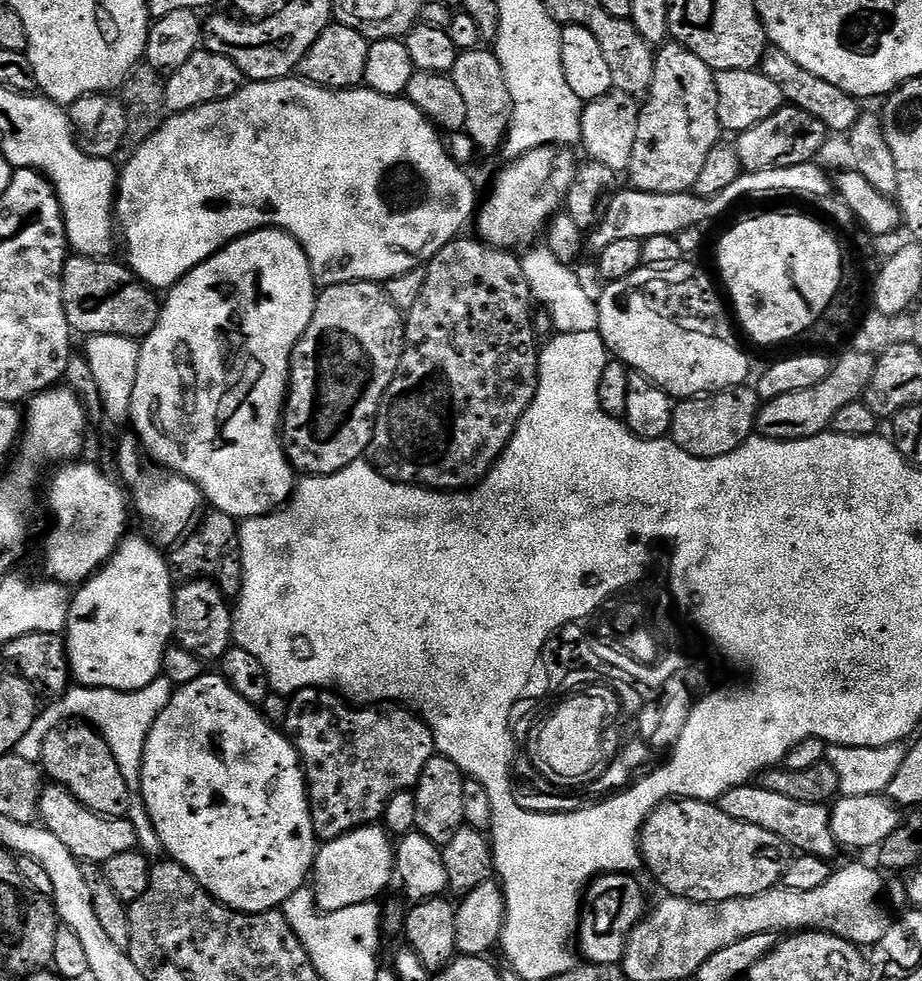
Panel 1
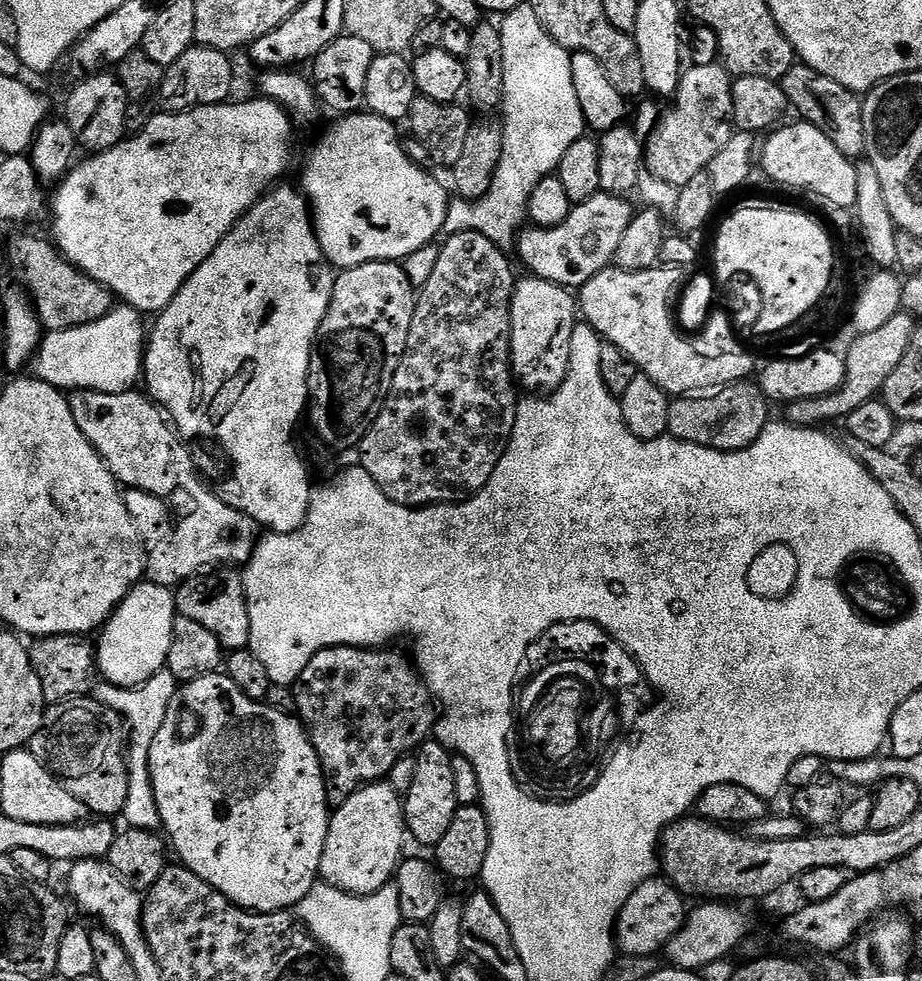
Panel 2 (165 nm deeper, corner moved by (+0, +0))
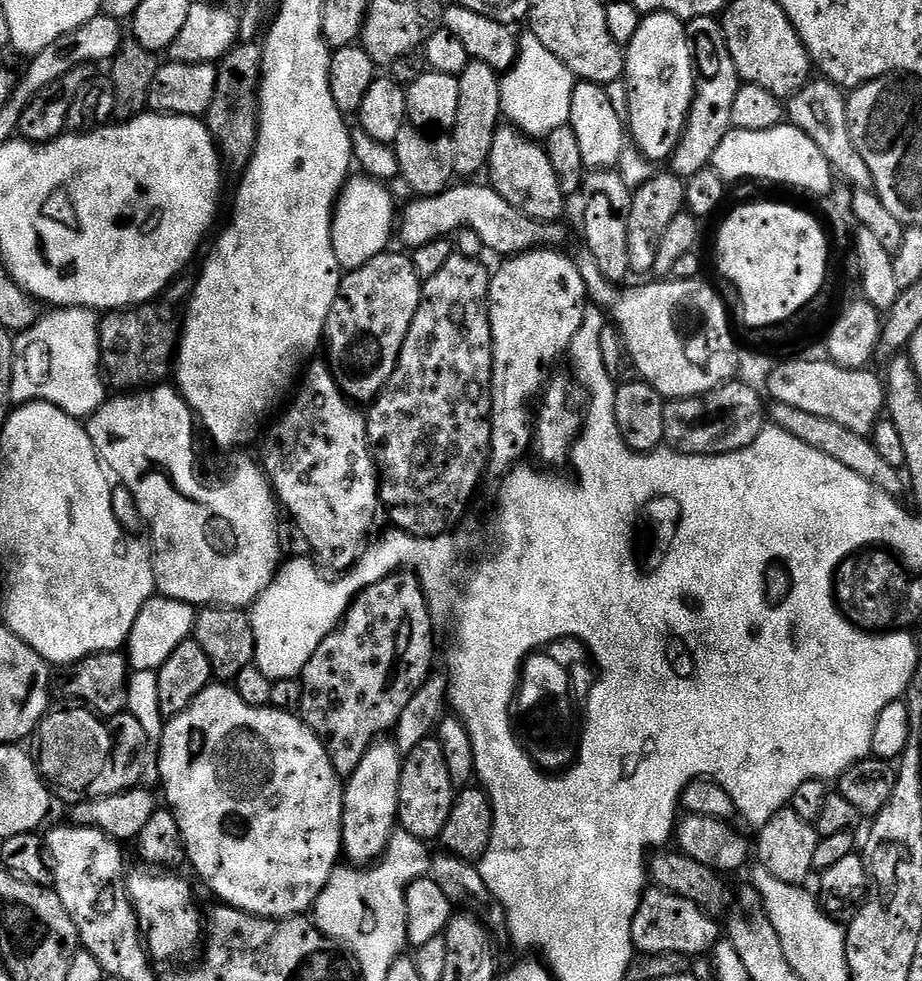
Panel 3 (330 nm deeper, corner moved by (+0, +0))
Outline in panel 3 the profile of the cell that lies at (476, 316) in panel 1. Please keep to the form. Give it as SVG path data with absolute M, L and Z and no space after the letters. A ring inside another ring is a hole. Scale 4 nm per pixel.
M454 254L450 258L450 262L446 262L446 266L442 266L442 270L438 270L438 274L434 274L428 280L423 281L420 290L420 305L418 306L418 314L414 314L414 322L410 322L410 330L406 334L406 342L400 351L400 357L396 363L396 369L391 378L388 379L388 384L381 390L379 396L372 401L370 407L367 409L366 415L368 418L368 441L372 447L372 456L376 460L376 466L380 473L380 503L383 511L388 511L388 516L393 520L395 527L402 532L409 532L411 536L439 536L441 534L448 534L453 531L452 528L464 516L464 507L472 500L472 495L476 492L476 487L480 484L480 479L483 478L484 472L486 476L486 469L488 468L488 454L492 451L492 395L490 394L490 386L492 385L492 327L490 326L490 314L488 313L488 287L492 285L492 277L490 275L490 268L482 264L479 259L472 259L470 257Z

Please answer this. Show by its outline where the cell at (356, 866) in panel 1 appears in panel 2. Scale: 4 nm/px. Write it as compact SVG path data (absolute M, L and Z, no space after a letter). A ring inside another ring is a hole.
M388 782L365 784L331 813L319 879L353 896L369 896L393 883L406 841L401 793Z

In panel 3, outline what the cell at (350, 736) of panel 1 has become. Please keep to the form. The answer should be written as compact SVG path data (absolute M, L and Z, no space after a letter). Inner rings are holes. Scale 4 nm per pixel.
M407 570L389 572L386 578L374 582L374 586L360 589L339 626L306 662L299 677L304 693L298 715L324 744L334 770L342 778L352 776L354 770L358 770L358 762L362 762L373 744L383 737L380 736L383 732L391 733L395 729L410 698L414 698L428 677L433 675L432 659L436 656L436 644L432 641L432 623L434 617L428 609L428 598L420 579Z

